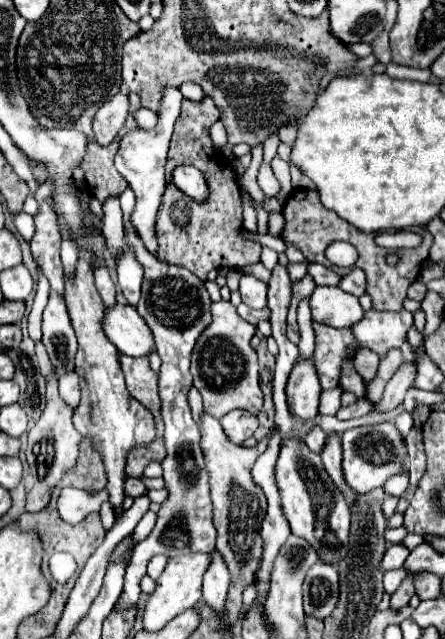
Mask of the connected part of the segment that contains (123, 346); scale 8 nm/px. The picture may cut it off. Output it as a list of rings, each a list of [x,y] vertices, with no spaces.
[[[114,305],[104,311],[102,329],[120,353],[146,357],[154,351],[154,335],[138,311],[130,305]]]

